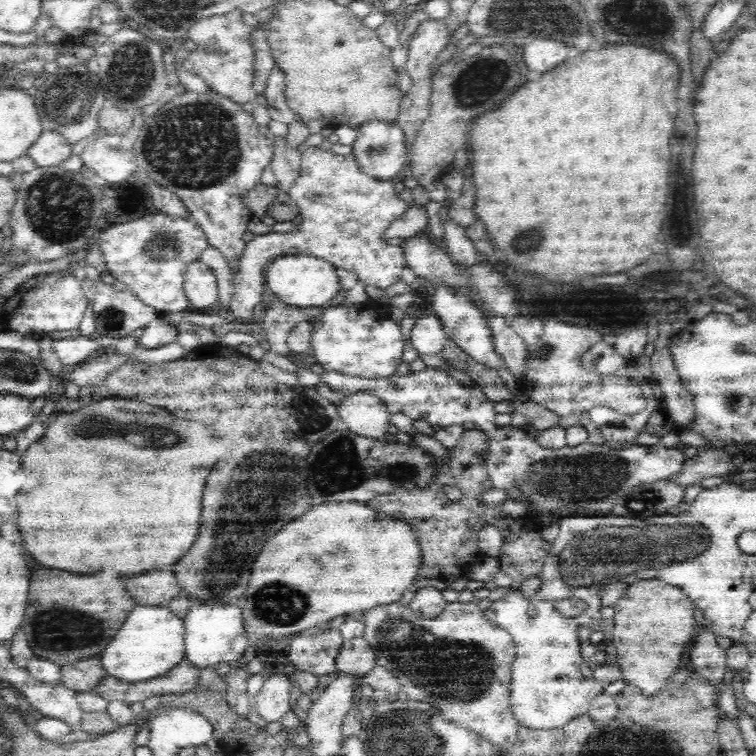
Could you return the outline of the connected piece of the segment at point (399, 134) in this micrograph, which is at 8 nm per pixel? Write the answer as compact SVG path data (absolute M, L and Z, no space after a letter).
M370 120L370 122L360 124L357 129L358 136L353 144L352 155L357 160L361 171L382 182L396 178L407 160L403 130L388 120Z

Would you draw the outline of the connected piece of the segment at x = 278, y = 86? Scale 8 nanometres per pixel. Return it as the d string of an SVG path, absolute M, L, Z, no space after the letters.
M275 64L271 68L264 90L266 102L268 102L266 108L270 111L270 115L272 115L274 120L288 125L290 122L294 122L297 116L287 107L284 89L284 73L282 73L282 69Z

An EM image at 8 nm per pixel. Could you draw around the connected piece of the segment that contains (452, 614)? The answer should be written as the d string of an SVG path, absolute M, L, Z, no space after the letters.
M474 600L469 603L462 603L459 601L451 602L444 607L444 610L436 618L428 620L416 616L410 610L409 606L404 607L398 605L398 601L393 602L392 604L382 604L382 606L376 606L374 608L370 608L370 610L363 611L364 614L362 622L365 626L363 637L374 649L377 664L390 670L390 672L397 678L400 691L404 696L408 696L408 698L405 699L410 699L411 701L416 700L416 702L428 702L428 704L432 704L432 706L438 708L443 720L456 725L461 725L475 734L482 736L491 744L494 744L494 747L498 748L502 753L506 749L514 746L519 729L521 728L520 725L518 725L518 721L514 719L514 713L512 713L510 704L510 681L512 663L514 662L515 657L515 644L508 631L498 626L494 626L494 623L490 622L490 620L486 618L485 611L480 608L478 603L478 600Z

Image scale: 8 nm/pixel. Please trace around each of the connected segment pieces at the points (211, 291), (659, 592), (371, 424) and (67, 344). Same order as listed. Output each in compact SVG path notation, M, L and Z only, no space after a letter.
M192 262L184 276L184 291L192 309L216 309L219 300L218 284L213 270L204 262Z
M642 579L629 584L614 608L614 629L610 642L618 652L618 664L622 668L626 684L638 686L646 696L654 696L660 688L666 686L668 678L678 670L680 658L692 644L695 637L697 622L694 619L696 605L676 586L656 579Z
M369 392L344 395L337 412L346 428L358 436L382 441L390 426L387 406Z
M84 335L57 339L53 350L63 366L76 366L88 361L100 346L92 338Z

